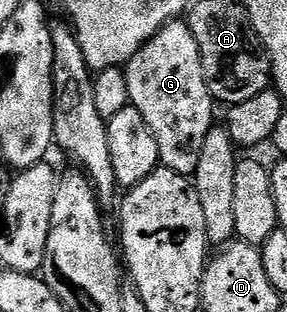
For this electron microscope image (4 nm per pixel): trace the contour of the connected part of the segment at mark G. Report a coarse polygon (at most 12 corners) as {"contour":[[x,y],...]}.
{"contour":[[169,22],[124,67],[165,169],[216,124],[196,36]]}

